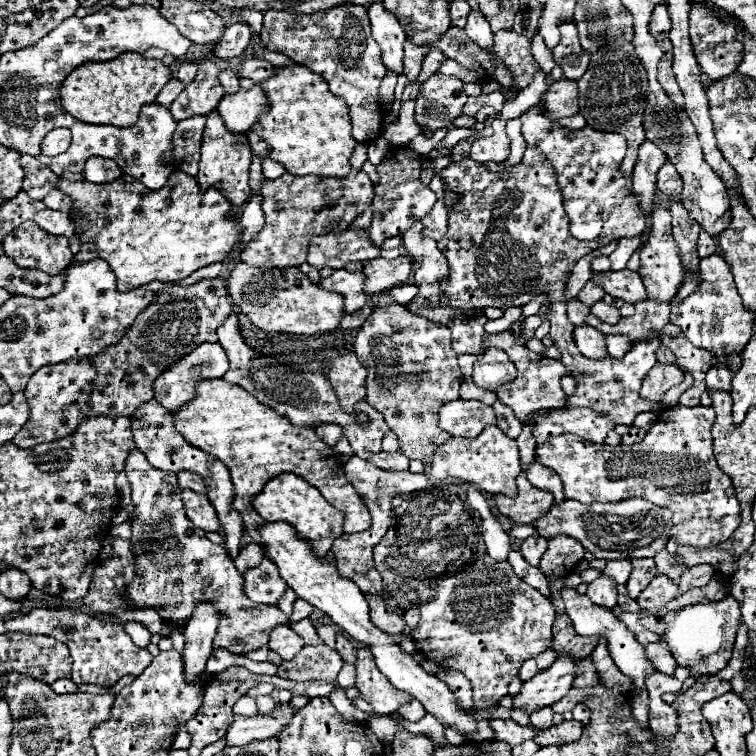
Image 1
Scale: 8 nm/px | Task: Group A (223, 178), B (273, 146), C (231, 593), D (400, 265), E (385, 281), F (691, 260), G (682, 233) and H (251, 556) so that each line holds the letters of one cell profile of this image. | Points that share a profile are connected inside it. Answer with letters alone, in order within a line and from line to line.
A
B
C
D E
F G
H

